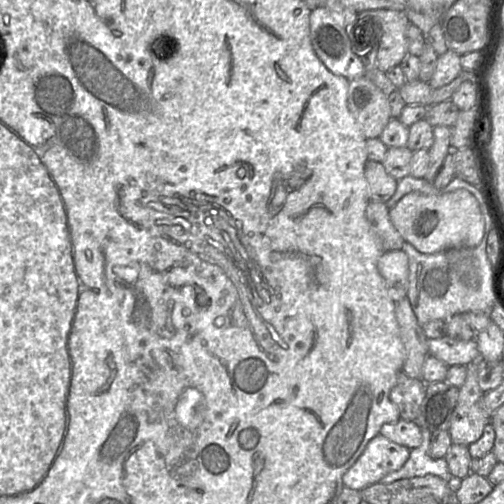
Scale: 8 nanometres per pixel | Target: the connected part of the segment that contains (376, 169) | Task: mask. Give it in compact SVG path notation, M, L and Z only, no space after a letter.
M368 160L365 164L364 175L369 202L386 203L395 193L398 181L386 172L381 162Z

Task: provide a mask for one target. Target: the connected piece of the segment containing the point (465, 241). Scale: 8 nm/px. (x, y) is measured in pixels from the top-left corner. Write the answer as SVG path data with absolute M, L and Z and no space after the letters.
M466 189L422 194L410 192L389 210L392 225L419 252L433 254L451 248L474 248L483 239L485 221L477 199Z

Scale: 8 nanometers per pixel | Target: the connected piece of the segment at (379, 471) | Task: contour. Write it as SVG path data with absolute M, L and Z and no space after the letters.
M379 433L367 443L362 454L343 474L343 485L360 491L401 468L409 454L410 449Z

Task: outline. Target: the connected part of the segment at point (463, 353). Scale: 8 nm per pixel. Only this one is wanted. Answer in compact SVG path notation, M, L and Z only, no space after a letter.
M449 336L428 339L429 355L443 361L448 366L466 365L472 360L478 360L480 353L475 339L466 341L455 340Z

